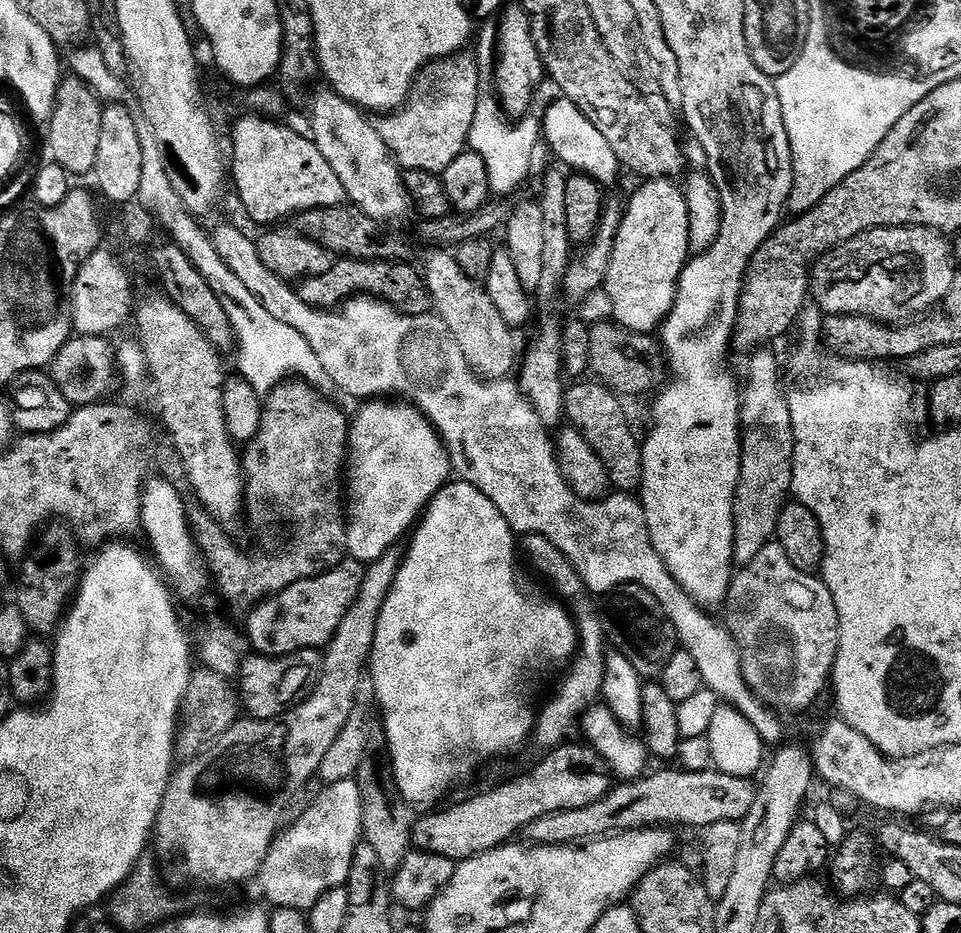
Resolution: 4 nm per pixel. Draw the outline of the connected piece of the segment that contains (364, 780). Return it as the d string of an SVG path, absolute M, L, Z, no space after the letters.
M369 739L367 752L361 758L354 775L358 790L362 794L362 833L363 839L374 846L374 854L378 854L380 868L385 873L395 872L398 866L402 866L402 858L413 851L412 826L414 823L413 809L407 800L401 796L396 785L396 775L392 773L392 762L383 739Z

